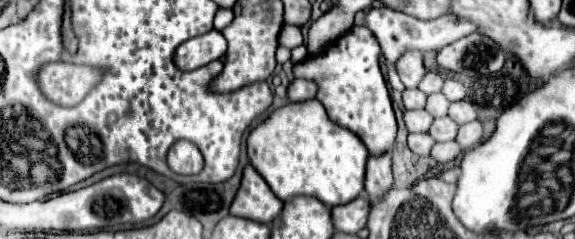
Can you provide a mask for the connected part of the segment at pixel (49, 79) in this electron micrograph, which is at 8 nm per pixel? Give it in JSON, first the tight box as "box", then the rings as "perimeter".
{"box":[38,62,98,106],"perimeter":[[[66,62],[46,64],[38,74],[42,94],[60,106],[78,104],[98,80],[98,70]]]}

